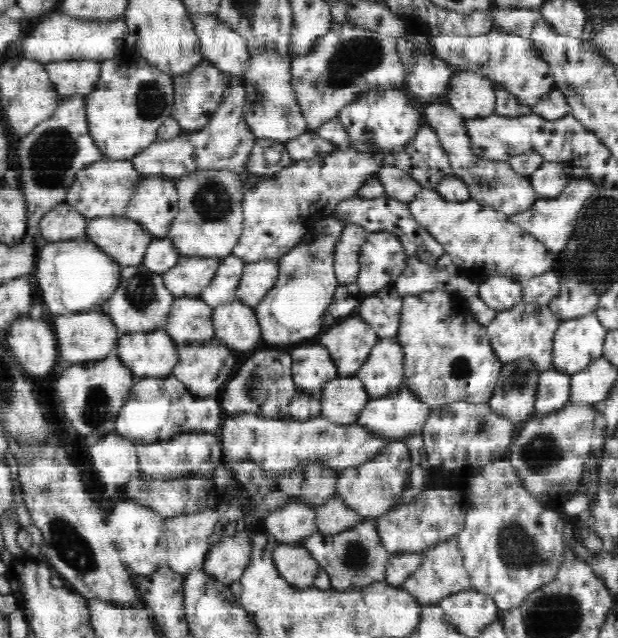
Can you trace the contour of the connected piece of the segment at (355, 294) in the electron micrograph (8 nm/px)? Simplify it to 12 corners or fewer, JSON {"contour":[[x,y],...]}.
{"contour":[[356,283],[338,285],[325,326],[357,312],[365,294]]}

